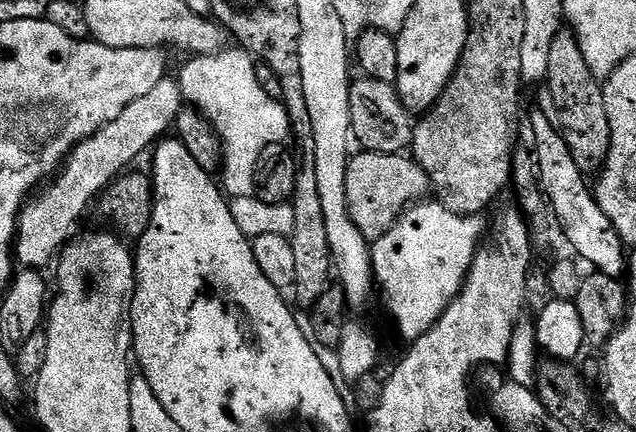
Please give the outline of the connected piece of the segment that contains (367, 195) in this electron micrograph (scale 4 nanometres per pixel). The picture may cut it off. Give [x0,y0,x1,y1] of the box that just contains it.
[345,150,430,242]

